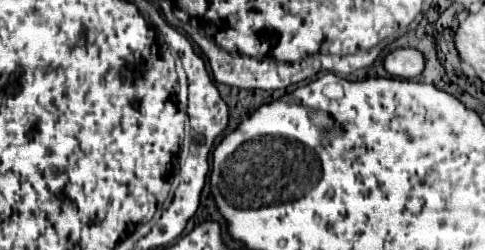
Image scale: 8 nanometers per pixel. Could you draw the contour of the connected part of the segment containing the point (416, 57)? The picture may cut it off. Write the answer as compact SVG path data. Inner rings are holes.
M412 46L408 48L396 48L392 50L386 60L384 60L384 68L390 76L398 76L398 78L418 78L422 74L426 66L424 54Z

